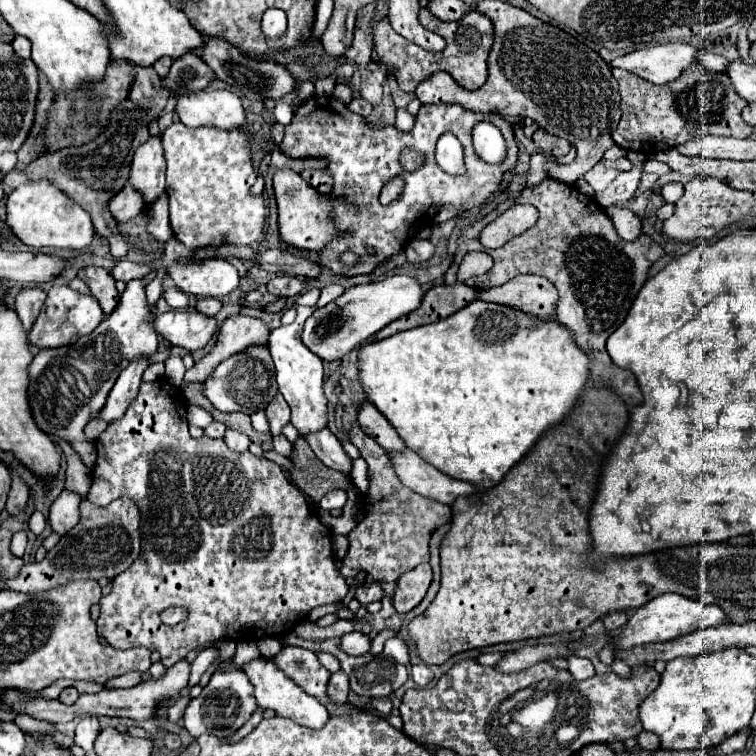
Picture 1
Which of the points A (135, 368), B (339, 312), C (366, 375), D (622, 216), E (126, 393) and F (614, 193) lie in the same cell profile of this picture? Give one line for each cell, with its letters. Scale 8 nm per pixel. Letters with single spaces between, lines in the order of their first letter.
A E
B
C
D
F

